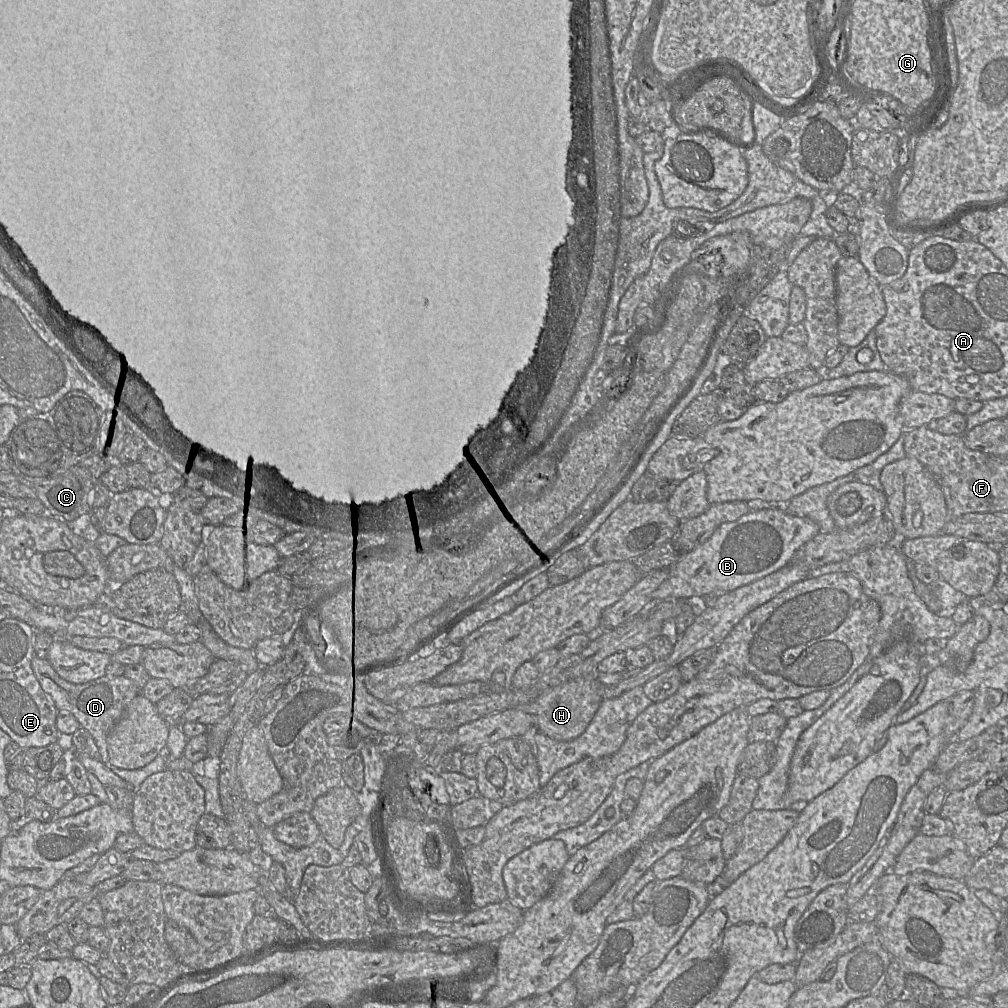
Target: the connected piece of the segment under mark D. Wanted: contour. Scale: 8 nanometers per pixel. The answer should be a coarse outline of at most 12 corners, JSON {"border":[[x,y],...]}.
{"border":[[32,658],[41,688],[93,736],[110,763],[107,736],[142,689],[124,675],[62,679]]}

